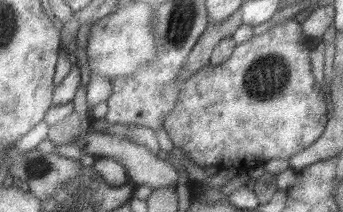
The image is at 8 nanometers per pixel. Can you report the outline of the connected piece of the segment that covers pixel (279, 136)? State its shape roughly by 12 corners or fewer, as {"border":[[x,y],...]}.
{"border":[[295,19],[185,80],[164,129],[202,167],[289,160],[327,125]]}

